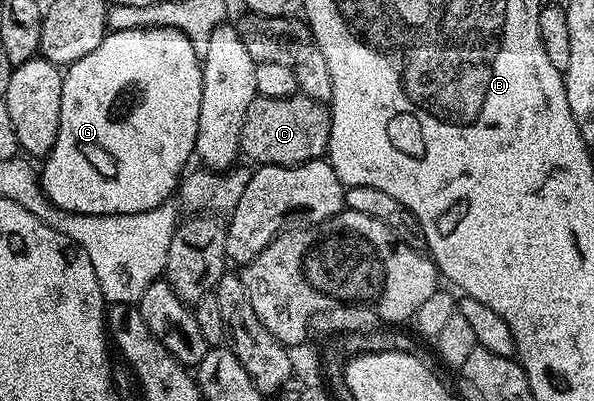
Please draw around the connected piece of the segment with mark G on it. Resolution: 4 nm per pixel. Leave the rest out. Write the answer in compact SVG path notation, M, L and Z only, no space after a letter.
M132 29L131 31L106 32L103 43L91 51L91 55L83 55L74 65L68 66L63 73L63 95L59 103L59 135L55 135L53 149L44 158L39 169L39 184L42 193L49 202L68 213L86 213L87 215L103 215L104 213L142 213L166 204L169 197L174 196L179 182L186 172L189 157L194 156L197 148L197 124L199 123L199 105L203 95L203 75L201 74L202 58L199 49L190 41L186 33L180 29Z

